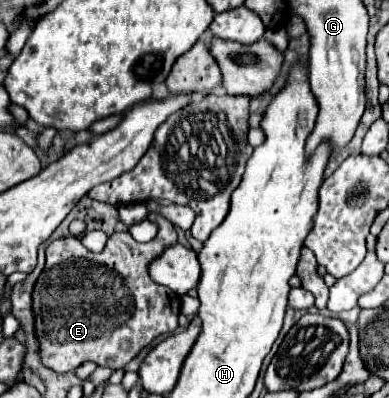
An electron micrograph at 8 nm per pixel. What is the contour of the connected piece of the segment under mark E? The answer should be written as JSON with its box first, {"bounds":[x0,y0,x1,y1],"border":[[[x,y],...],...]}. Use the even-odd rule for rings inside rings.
{"bounds":[33,213,181,373],"border":[[[150,213],[151,221],[159,225],[159,233],[149,243],[137,243],[127,231],[109,235],[109,241],[101,253],[93,253],[83,247],[79,237],[63,237],[47,247],[47,265],[35,285],[33,291],[33,311],[35,311],[35,329],[41,343],[43,363],[57,371],[67,373],[83,365],[85,361],[93,361],[101,367],[121,369],[125,367],[143,347],[147,347],[153,339],[165,333],[173,333],[177,329],[177,315],[181,307],[181,297],[155,283],[149,275],[149,265],[163,253],[169,245],[177,243],[177,233],[169,219],[163,215]]]}

